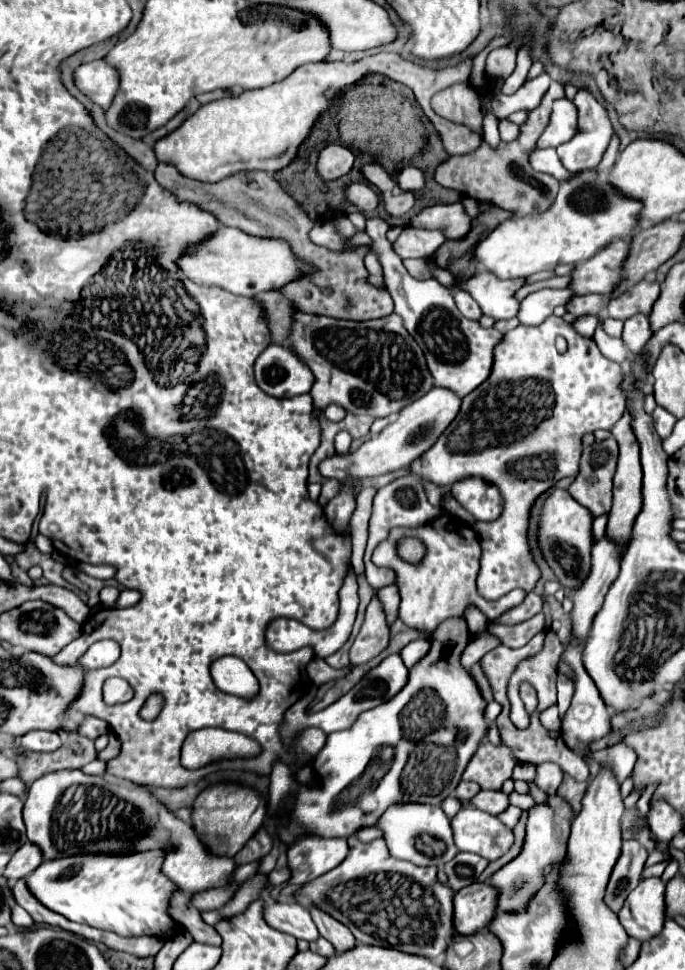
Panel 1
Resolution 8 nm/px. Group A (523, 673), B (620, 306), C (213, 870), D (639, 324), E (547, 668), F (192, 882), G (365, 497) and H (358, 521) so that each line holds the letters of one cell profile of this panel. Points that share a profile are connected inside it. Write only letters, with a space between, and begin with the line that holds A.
A E
B
C F
D
G H

